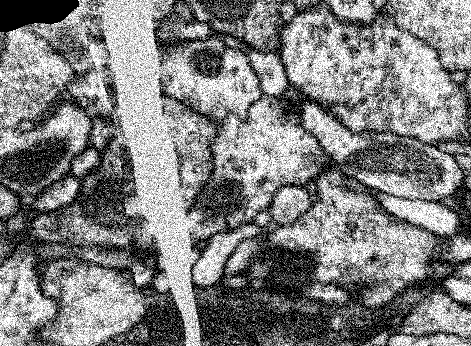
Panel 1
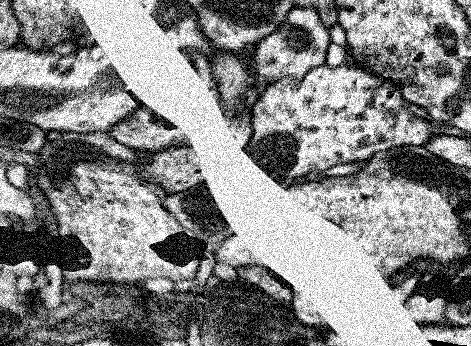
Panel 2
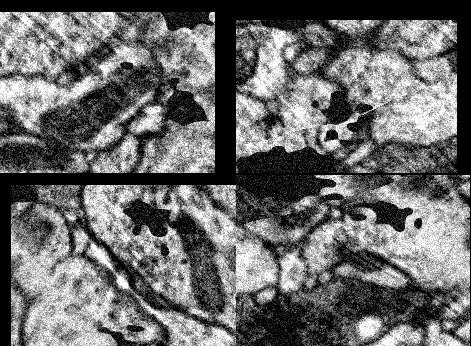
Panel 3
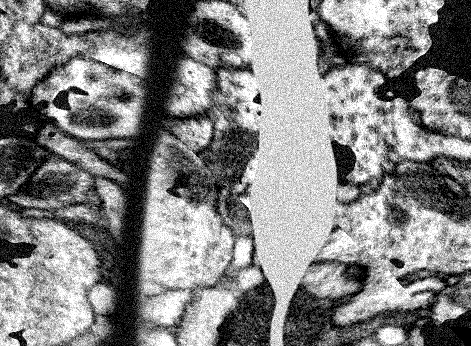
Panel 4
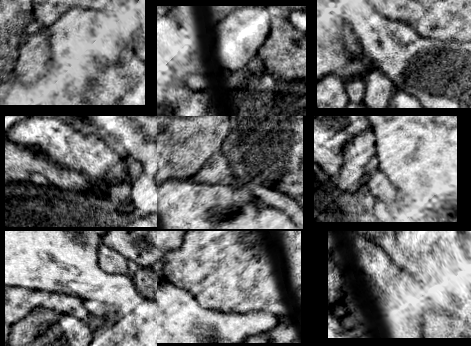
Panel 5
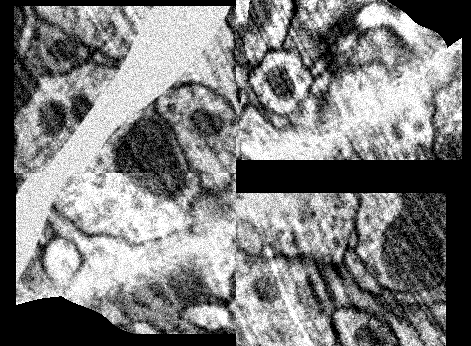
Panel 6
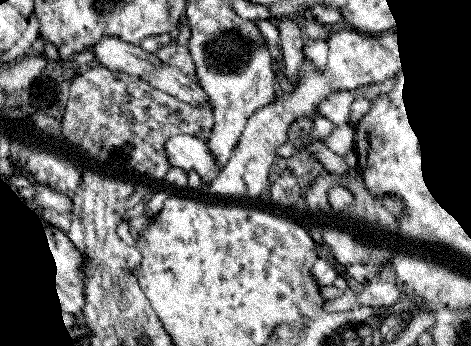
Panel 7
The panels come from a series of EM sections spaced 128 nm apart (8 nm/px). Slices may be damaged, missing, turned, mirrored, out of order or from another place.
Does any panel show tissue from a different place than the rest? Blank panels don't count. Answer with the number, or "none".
7

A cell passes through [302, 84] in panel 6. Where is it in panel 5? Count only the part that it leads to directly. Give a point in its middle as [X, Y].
[199, 223]

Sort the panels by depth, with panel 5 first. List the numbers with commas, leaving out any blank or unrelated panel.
5, 1, 3, 2, 4, 6

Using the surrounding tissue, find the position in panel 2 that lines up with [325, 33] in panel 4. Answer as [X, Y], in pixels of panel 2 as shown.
[340, 30]

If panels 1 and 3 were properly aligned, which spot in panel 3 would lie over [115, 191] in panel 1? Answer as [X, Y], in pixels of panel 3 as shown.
[164, 143]

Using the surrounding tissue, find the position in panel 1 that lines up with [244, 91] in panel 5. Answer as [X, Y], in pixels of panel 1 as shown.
[216, 300]

